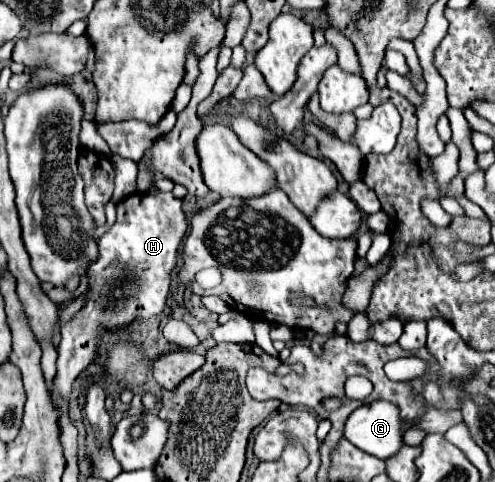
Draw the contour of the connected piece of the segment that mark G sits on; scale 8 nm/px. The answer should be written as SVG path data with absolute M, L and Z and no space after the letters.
M373 401L355 409L345 423L345 439L385 461L403 447L399 409L391 401Z

